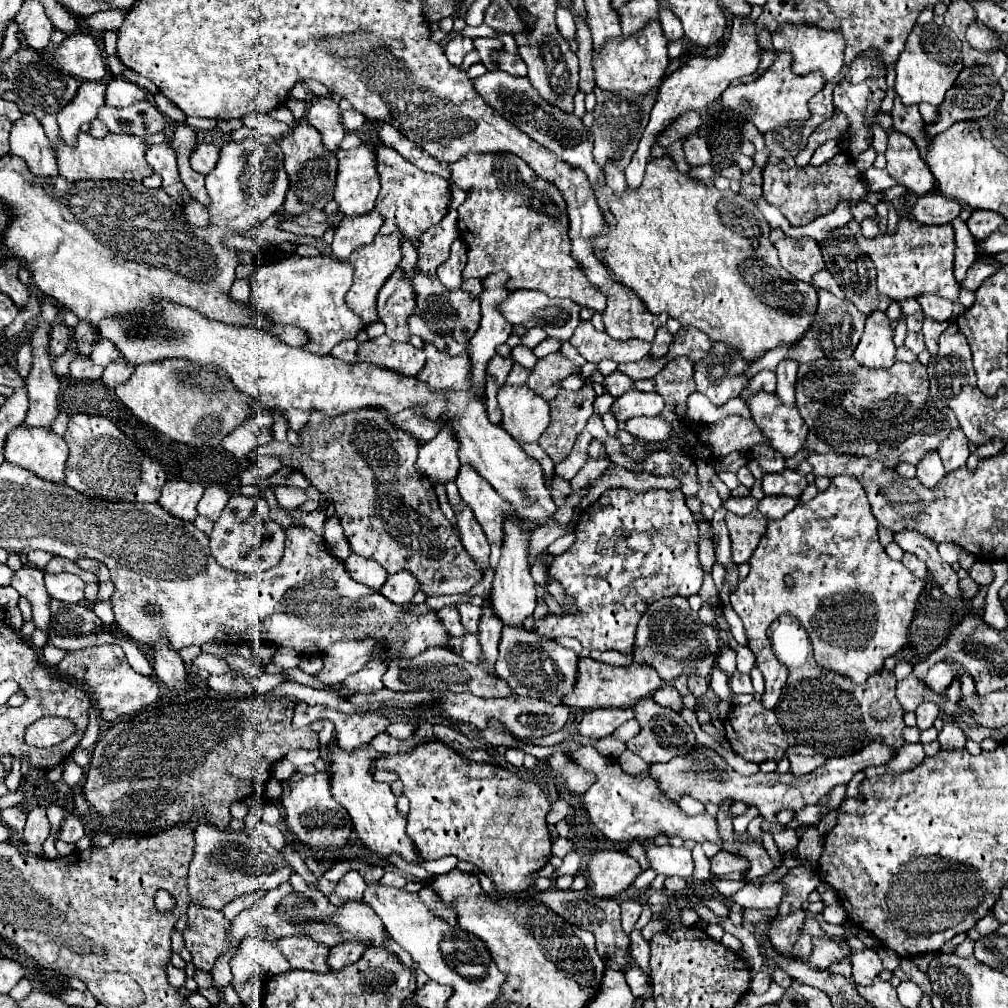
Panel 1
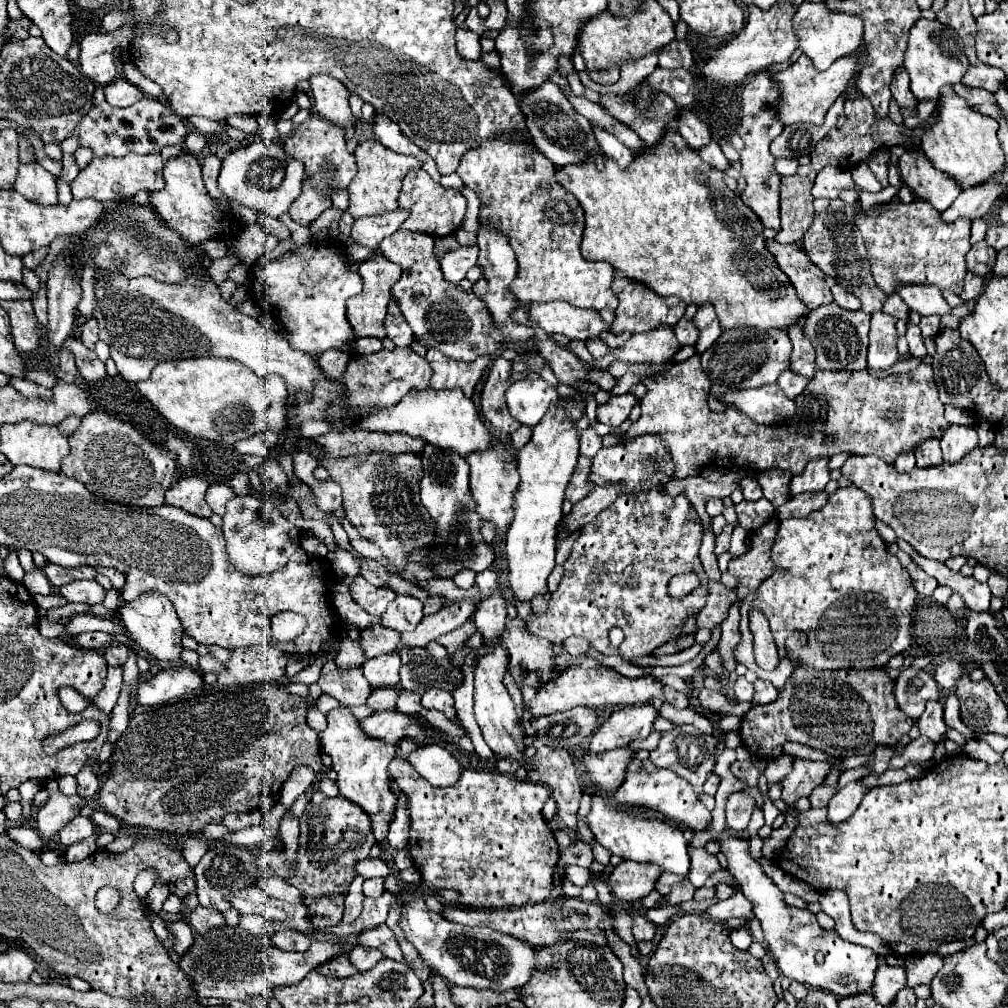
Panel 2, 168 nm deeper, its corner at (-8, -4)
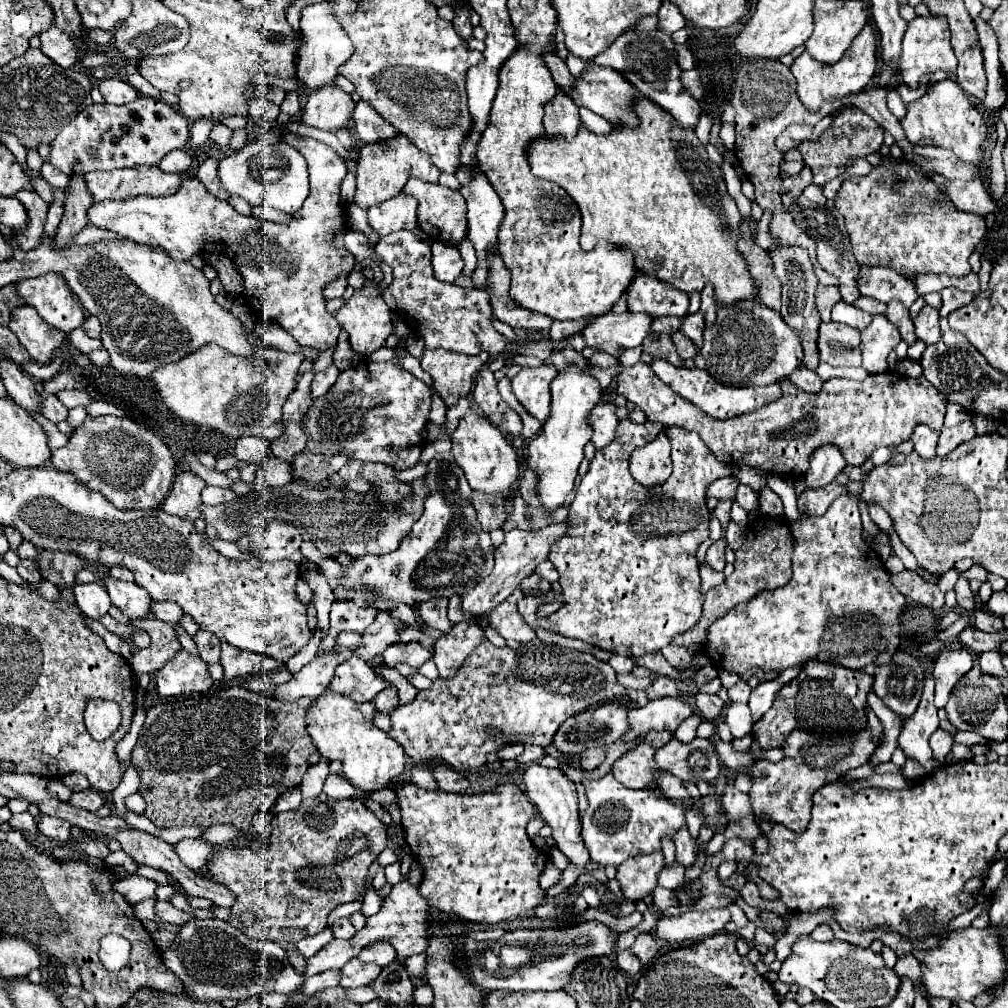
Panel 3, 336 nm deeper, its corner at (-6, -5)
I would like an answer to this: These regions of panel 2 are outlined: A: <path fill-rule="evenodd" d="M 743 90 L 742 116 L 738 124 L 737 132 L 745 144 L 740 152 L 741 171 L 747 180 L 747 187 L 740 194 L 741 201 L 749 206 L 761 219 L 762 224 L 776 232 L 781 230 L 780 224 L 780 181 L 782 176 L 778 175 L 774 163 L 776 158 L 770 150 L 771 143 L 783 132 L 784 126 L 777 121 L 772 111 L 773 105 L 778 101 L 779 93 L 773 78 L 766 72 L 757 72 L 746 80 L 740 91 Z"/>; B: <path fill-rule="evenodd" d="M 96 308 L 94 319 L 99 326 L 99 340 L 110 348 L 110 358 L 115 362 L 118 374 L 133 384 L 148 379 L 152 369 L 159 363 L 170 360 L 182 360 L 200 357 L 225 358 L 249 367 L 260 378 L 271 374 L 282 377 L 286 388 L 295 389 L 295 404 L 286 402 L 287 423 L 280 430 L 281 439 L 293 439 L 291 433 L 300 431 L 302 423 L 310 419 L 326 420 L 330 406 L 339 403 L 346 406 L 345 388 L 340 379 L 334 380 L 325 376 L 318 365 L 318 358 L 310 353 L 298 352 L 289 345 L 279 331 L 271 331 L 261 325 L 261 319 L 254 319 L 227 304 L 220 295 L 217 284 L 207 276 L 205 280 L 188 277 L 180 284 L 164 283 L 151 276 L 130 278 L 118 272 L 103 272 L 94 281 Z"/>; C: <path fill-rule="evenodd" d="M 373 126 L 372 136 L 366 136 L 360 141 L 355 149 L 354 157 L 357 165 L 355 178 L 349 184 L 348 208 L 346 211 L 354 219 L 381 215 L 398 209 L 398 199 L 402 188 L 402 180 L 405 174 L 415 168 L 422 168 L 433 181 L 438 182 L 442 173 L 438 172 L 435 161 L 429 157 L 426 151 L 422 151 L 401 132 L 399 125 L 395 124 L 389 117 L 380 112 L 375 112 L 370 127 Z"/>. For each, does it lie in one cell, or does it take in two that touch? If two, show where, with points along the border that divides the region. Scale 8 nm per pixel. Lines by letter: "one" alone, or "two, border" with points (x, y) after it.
A: one
B: one
C: two, border (372, 137), (393, 151), (416, 157), (421, 162), (422, 167)

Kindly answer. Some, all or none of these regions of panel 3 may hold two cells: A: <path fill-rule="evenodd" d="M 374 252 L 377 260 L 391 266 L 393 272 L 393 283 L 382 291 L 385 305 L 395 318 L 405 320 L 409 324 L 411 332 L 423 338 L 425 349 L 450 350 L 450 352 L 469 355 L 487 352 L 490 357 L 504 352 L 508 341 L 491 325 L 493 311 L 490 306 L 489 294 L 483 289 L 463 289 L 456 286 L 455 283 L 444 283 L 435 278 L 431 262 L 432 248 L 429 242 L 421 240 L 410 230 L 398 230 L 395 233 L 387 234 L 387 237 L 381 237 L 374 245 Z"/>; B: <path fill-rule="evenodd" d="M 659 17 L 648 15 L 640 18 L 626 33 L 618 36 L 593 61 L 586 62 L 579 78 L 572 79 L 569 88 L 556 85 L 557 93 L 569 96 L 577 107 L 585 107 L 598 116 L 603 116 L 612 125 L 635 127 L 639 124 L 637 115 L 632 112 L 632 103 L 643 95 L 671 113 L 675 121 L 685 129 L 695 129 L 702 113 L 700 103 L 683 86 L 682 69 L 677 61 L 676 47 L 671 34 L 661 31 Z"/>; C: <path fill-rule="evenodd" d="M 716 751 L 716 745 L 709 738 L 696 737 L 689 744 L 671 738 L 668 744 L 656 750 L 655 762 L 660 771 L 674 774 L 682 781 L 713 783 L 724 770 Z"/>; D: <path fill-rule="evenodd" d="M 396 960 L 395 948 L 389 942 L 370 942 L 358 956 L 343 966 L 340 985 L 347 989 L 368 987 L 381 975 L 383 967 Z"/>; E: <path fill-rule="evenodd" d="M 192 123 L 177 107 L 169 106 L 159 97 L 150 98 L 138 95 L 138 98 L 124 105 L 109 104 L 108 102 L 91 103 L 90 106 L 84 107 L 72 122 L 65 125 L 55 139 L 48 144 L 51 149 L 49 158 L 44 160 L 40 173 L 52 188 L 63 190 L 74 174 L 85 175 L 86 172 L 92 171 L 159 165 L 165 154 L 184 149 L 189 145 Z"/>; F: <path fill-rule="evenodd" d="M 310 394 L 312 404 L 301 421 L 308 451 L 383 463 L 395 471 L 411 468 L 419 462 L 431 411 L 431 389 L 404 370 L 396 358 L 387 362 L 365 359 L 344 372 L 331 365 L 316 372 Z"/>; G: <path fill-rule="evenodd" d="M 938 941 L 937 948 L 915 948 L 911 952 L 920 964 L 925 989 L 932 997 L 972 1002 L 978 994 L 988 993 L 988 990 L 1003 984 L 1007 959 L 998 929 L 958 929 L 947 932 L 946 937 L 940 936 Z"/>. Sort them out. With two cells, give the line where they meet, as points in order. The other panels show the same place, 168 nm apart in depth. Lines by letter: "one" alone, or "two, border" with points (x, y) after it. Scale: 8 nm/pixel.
A: one
B: two, border (591, 61), (614, 69), (640, 94)
C: one
D: two, border (355, 957), (361, 961), (372, 962), (382, 967)
E: two, border (44, 163), (47, 162), (70, 176)
F: two, border (340, 372), (325, 393), (312, 399)
G: one

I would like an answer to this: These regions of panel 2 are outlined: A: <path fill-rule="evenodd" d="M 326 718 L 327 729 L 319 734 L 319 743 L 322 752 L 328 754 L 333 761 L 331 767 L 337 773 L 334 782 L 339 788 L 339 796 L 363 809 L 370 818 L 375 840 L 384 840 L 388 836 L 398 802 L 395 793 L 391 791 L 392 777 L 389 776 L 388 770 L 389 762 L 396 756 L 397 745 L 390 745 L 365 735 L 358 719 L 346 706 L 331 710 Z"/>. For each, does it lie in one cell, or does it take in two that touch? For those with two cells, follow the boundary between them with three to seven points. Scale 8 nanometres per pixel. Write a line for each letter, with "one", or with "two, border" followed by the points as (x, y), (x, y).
A: one

